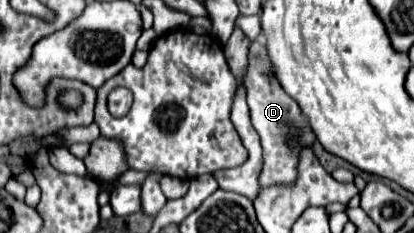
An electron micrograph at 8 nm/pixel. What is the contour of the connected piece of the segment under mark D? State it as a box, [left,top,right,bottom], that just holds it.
[242,41,314,185]

